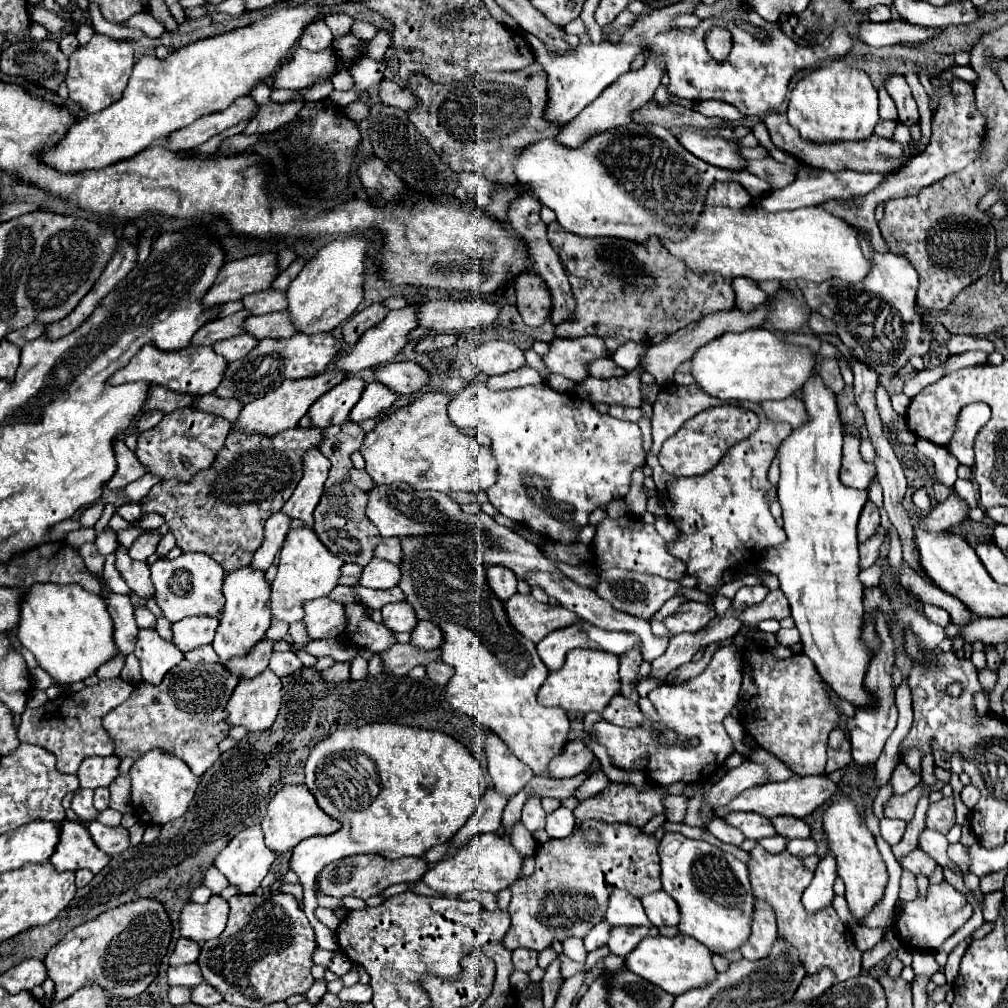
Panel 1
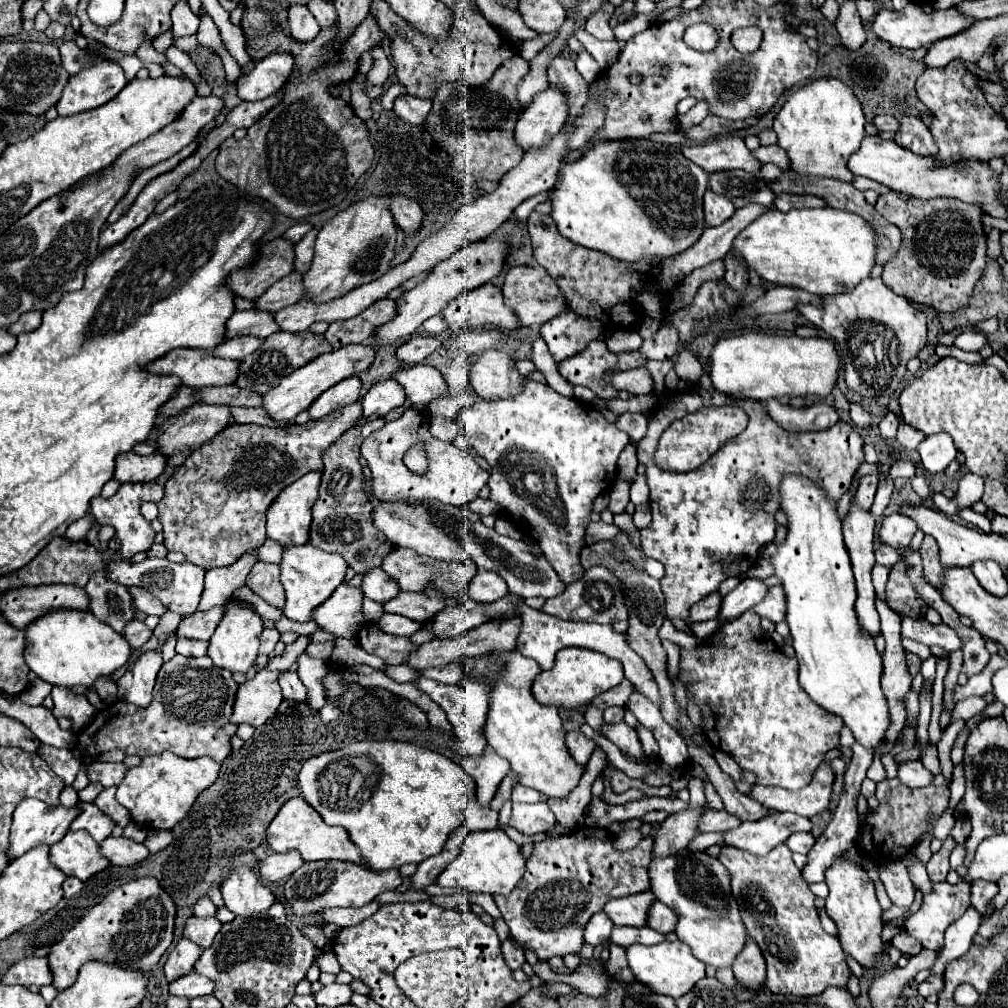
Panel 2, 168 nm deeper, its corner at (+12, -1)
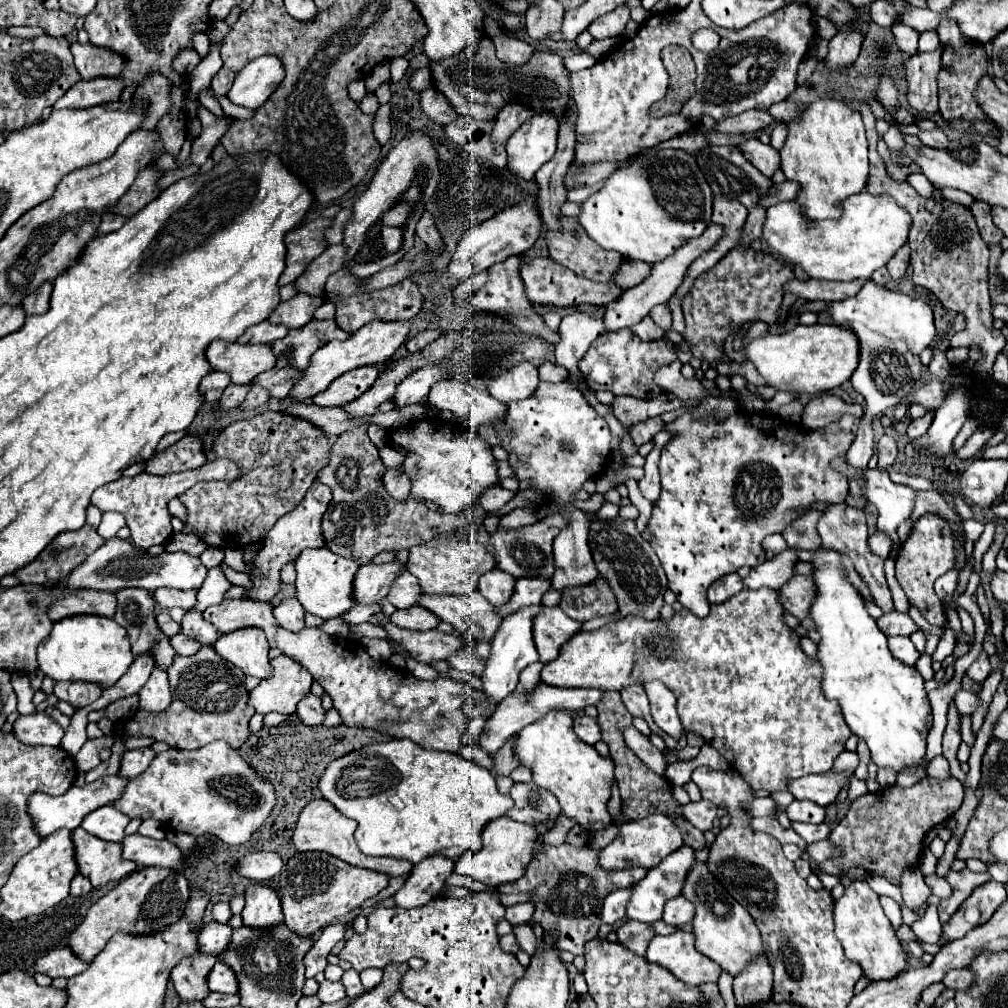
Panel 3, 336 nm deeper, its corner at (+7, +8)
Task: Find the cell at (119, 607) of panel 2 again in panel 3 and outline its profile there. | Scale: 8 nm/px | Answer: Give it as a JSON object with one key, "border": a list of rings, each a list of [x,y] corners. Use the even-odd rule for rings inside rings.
{"border":[[[129,588],[129,590],[117,590],[117,612],[113,616],[113,620],[117,624],[121,624],[129,638],[131,638],[131,648],[133,648],[133,654],[139,656],[147,650],[155,650],[155,664],[163,670],[167,670],[173,662],[173,656],[175,656],[175,650],[171,648],[169,644],[169,636],[161,634],[157,622],[155,622],[155,614],[153,614],[153,608],[155,608],[155,600],[151,598],[151,594],[147,590],[141,590],[141,588]]]}

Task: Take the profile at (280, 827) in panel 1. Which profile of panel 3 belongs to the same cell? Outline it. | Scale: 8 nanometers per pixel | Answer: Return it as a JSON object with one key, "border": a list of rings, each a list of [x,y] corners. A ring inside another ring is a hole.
{"border":[[[311,800],[299,812],[299,818],[295,822],[291,840],[293,840],[293,846],[299,852],[309,852],[309,850],[327,852],[327,854],[333,854],[333,856],[345,860],[347,864],[353,864],[353,866],[359,866],[359,868],[377,870],[377,872],[383,872],[383,874],[389,874],[389,876],[403,876],[403,874],[411,872],[411,868],[413,868],[411,862],[401,862],[399,858],[369,858],[367,854],[361,854],[361,850],[357,848],[355,836],[353,836],[355,828],[357,828],[357,822],[353,822],[351,818],[345,818],[327,800]]]}

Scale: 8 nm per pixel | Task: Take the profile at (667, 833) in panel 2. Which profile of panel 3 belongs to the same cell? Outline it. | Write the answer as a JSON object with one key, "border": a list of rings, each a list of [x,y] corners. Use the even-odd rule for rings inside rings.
{"border":[[[651,814],[641,820],[633,820],[625,826],[619,828],[619,836],[601,850],[599,854],[599,864],[605,870],[623,870],[629,866],[645,866],[653,868],[657,866],[665,856],[675,852],[677,848],[683,846],[681,830],[675,826],[675,822],[665,816],[665,814]]]}

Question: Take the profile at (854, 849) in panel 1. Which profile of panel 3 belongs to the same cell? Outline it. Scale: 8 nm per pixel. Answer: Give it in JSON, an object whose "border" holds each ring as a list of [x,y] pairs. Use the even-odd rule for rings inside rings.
{"border":[[[855,878],[851,880],[849,886],[845,886],[843,896],[835,900],[833,918],[835,918],[835,936],[841,942],[845,956],[861,964],[863,974],[869,980],[873,982],[891,980],[899,972],[903,972],[907,964],[907,954],[901,942],[895,938],[895,930],[879,904],[879,894],[875,894],[865,880]]]}

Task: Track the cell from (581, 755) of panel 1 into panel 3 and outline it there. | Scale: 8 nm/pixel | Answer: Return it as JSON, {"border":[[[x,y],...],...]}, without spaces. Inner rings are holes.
{"border":[[[579,716],[575,718],[575,732],[577,736],[587,742],[587,744],[597,744],[601,740],[601,732],[599,732],[599,724],[597,720],[589,718],[589,716]]]}

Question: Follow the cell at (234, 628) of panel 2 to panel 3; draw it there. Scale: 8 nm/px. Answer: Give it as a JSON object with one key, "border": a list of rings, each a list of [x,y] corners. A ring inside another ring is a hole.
{"border":[[[241,628],[233,634],[223,634],[215,642],[215,650],[227,662],[241,668],[245,674],[267,678],[271,674],[269,668],[269,642],[263,630],[257,628]]]}

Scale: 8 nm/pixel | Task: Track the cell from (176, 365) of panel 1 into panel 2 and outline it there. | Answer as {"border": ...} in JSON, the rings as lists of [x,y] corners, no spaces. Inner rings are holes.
{"border":[[[172,349],[162,359],[156,359],[154,363],[150,363],[148,371],[158,373],[158,375],[162,375],[162,373],[176,375],[182,379],[182,385],[198,389],[198,387],[208,387],[208,385],[232,385],[238,379],[238,365],[240,365],[240,361],[214,357],[206,349]]]}

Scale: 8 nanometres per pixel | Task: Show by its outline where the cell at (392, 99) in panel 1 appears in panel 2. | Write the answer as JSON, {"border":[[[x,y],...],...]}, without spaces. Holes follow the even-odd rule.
{"border":[[[402,95],[394,103],[394,113],[412,125],[422,125],[426,121],[430,109],[432,109],[430,99],[418,99],[412,95]]]}

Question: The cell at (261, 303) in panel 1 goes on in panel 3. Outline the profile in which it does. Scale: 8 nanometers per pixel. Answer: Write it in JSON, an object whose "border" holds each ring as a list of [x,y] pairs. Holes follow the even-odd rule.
{"border":[[[343,244],[329,246],[321,256],[317,256],[309,264],[309,270],[305,270],[305,274],[301,274],[301,278],[297,278],[297,282],[293,282],[293,286],[303,294],[321,296],[323,290],[325,290],[327,278],[333,272],[341,270],[343,256],[345,256],[345,246]]]}

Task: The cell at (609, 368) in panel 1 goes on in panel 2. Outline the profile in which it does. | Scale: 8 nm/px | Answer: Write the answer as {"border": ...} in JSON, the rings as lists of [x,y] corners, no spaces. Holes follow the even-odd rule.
{"border":[[[630,369],[610,375],[612,385],[618,391],[628,391],[632,395],[650,395],[654,391],[654,381],[648,369]]]}

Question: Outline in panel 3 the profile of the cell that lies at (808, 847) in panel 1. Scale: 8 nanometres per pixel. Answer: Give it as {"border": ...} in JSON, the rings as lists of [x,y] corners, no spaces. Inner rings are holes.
{"border":[[[793,822],[791,824],[793,830],[807,842],[807,844],[813,844],[813,842],[819,842],[823,838],[829,836],[829,826],[823,822],[823,824],[801,824],[801,822]]]}

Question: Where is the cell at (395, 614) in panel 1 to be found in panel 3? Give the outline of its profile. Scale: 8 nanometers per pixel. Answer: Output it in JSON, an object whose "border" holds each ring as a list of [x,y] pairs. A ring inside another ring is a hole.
{"border":[[[411,606],[409,610],[395,610],[389,620],[407,630],[433,630],[439,618],[421,606]]]}

